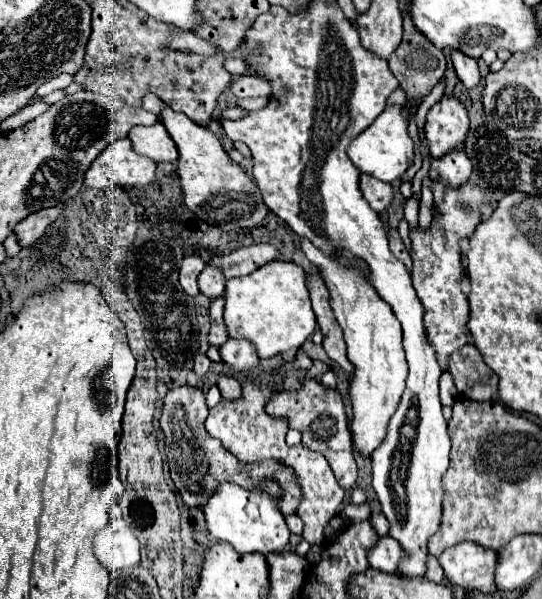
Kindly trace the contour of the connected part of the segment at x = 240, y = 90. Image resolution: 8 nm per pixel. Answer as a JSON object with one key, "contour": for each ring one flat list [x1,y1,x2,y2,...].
{"contour":[[259,75,239,77,239,79,231,85,231,91,233,91,237,97,269,97,269,95,271,95,269,81,265,81,265,77,259,77]]}

